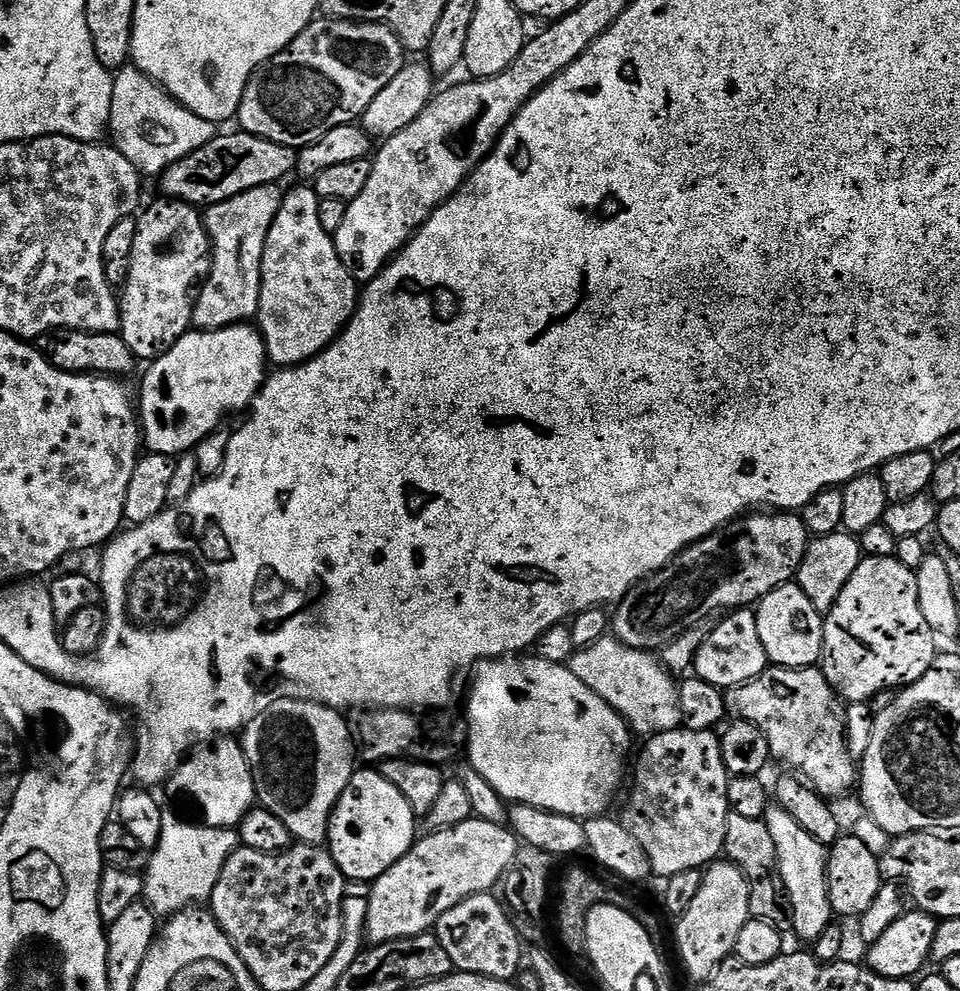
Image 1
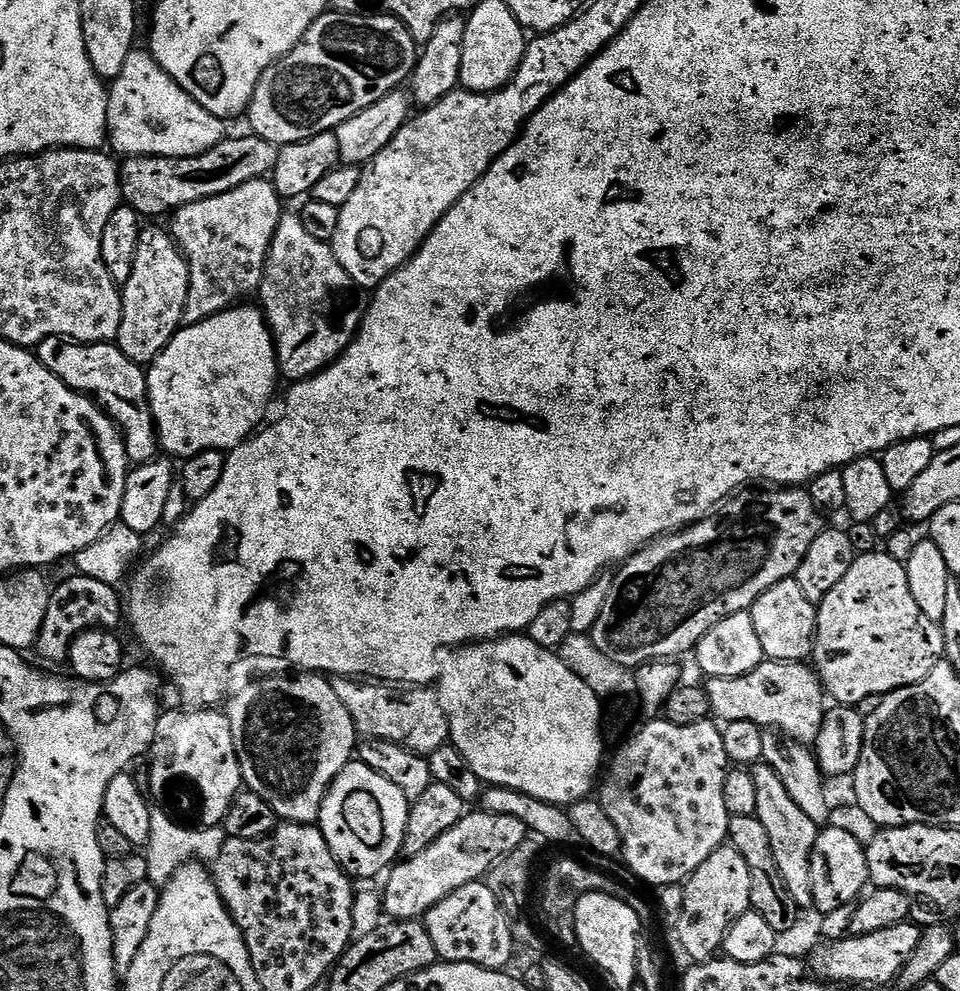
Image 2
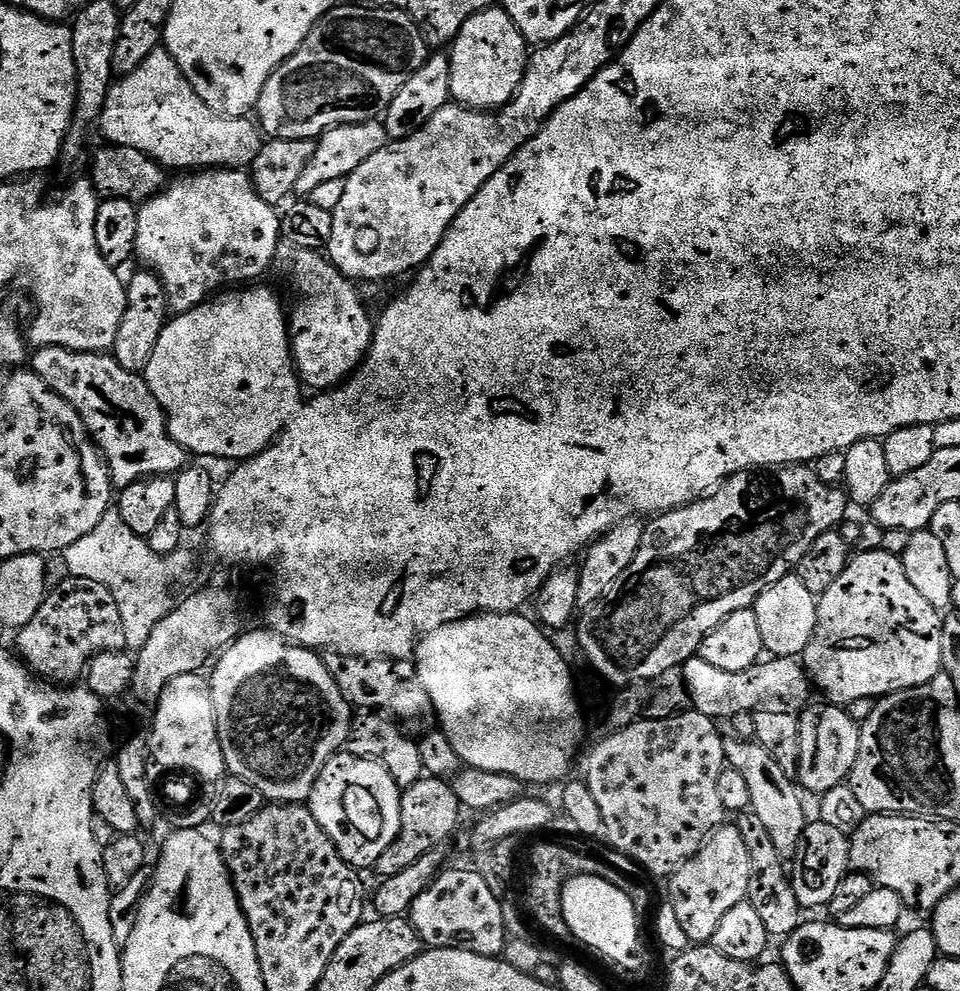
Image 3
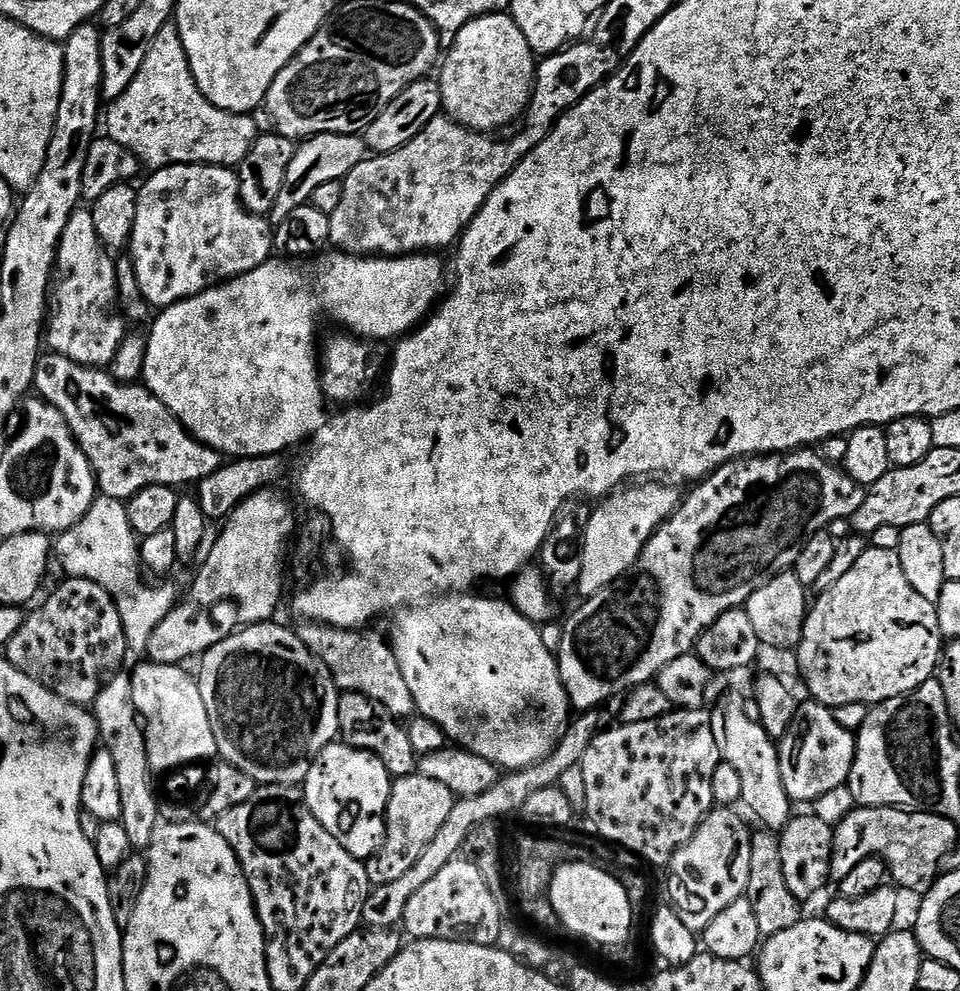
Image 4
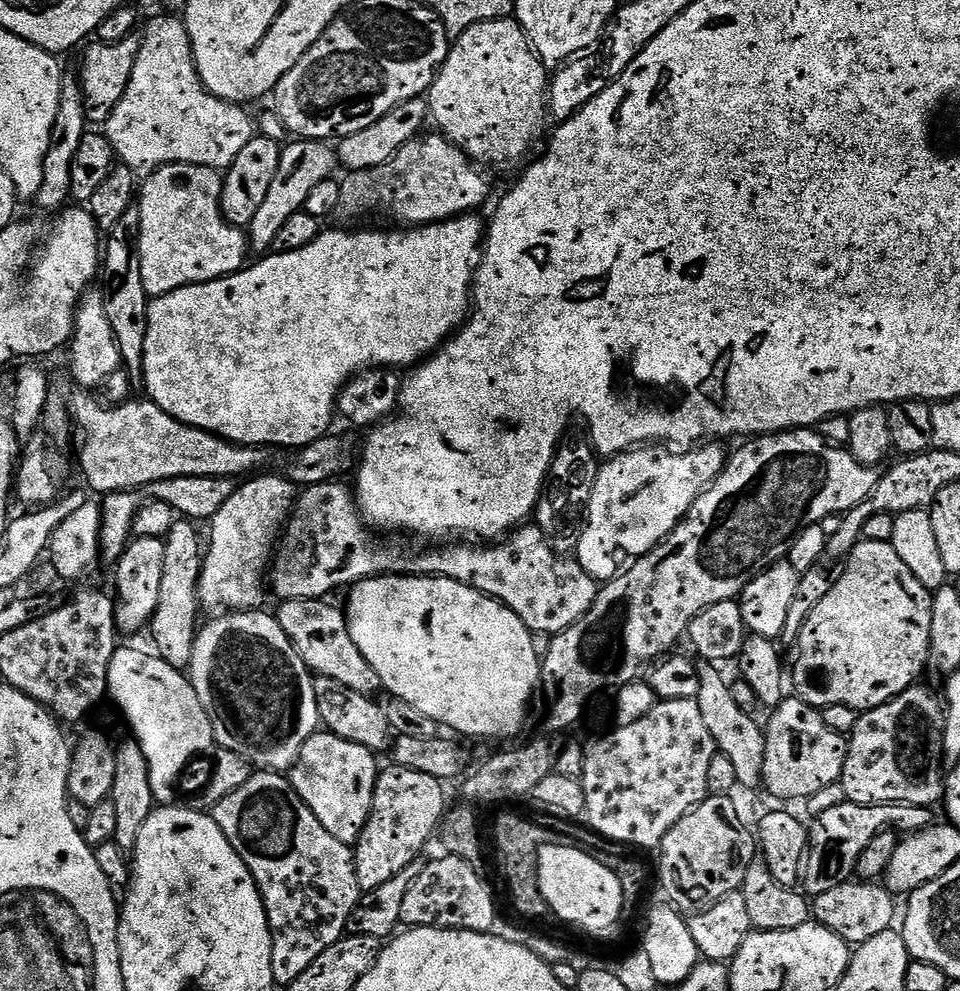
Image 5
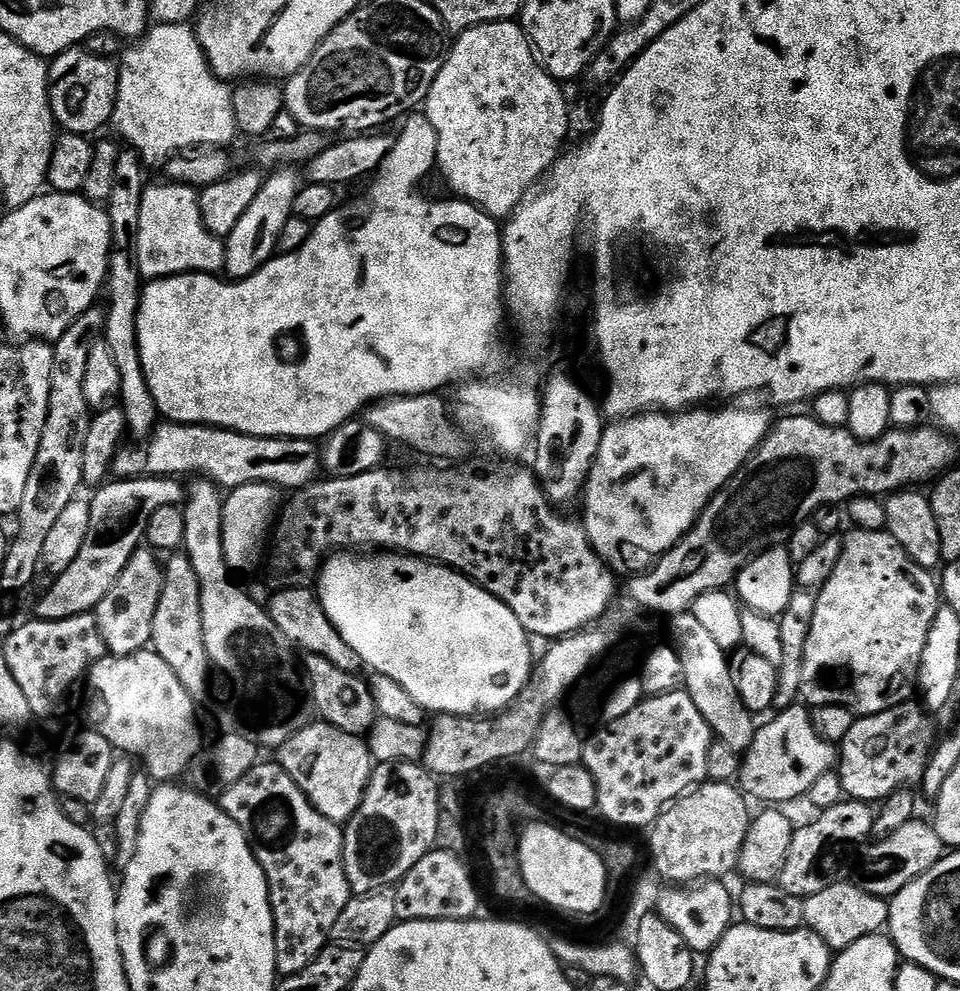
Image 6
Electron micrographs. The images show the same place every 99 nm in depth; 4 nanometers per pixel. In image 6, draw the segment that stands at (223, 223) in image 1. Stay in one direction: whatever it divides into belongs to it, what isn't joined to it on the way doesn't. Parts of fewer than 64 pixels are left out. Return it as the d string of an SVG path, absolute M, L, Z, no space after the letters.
M163 182L164 184L149 183L145 187L142 194L142 206L138 210L138 266L140 267L141 277L145 281L161 280L167 276L181 276L187 272L207 272L216 274L223 269L224 266L224 249L225 241L219 236L215 236L206 226L206 222L202 218L202 210L200 209L200 192L191 184L178 184L175 182Z

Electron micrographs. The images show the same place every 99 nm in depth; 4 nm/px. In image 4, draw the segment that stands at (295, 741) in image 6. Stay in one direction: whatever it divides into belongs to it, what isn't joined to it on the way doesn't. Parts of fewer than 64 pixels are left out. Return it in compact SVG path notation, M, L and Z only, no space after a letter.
M333 742L318 754L302 785L302 799L318 822L354 858L367 862L384 840L384 811L393 777L382 761L364 749Z

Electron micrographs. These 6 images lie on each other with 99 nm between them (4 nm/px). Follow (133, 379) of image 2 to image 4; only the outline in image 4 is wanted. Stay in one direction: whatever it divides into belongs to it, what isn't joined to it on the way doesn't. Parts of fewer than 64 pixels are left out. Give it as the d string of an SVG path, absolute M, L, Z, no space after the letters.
M49 351L40 357L34 388L45 402L53 404L60 411L62 418L66 418L72 437L78 442L96 475L96 486L101 496L127 502L146 486L196 486L221 466L221 453L215 452L201 440L194 439L176 421L171 410L157 396L152 395L143 383L120 383L104 368L88 368L84 364L70 362L70 358L62 358L57 352Z

